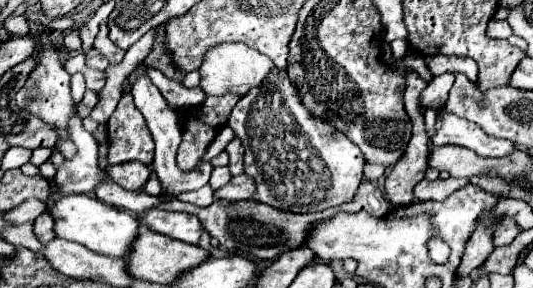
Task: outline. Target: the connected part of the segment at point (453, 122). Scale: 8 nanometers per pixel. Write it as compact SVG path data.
M441 111L441 127L431 137L433 145L461 145L483 157L505 157L515 147L511 141L487 135L473 121Z

